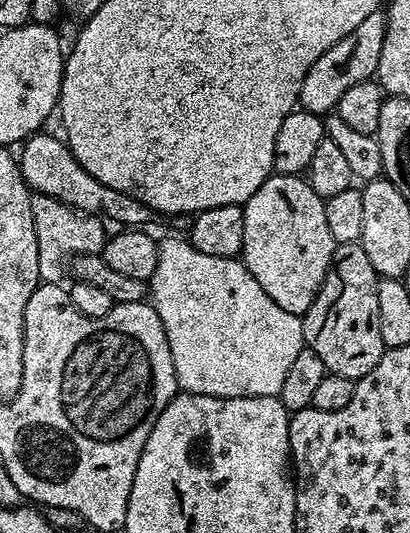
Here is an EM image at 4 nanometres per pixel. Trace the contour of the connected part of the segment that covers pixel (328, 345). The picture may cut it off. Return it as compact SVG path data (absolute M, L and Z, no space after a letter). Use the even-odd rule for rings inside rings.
M361 243L336 245L320 292L302 316L305 344L322 357L327 374L355 381L366 377L383 357L386 348L382 333L378 333L379 284L374 265L370 265L370 257L366 257L366 249Z

